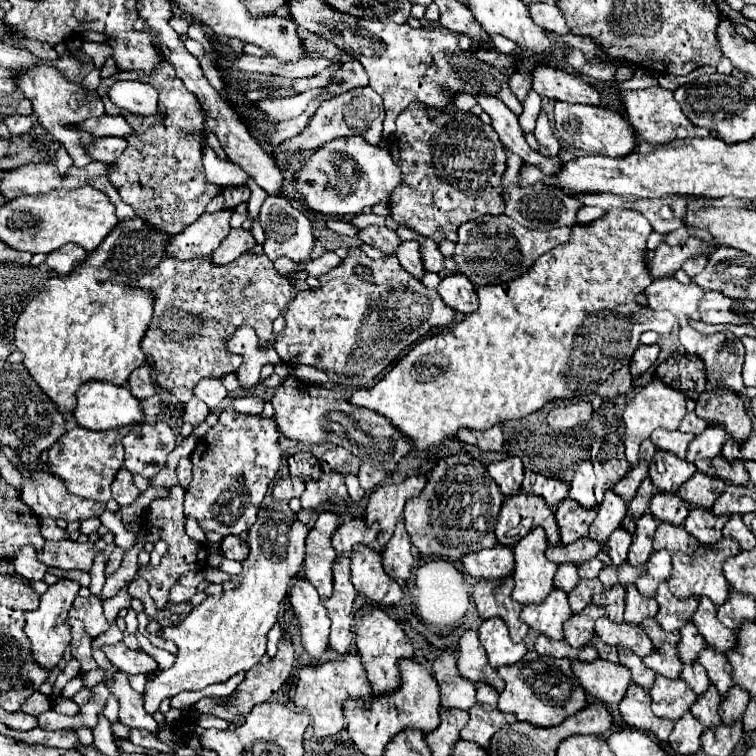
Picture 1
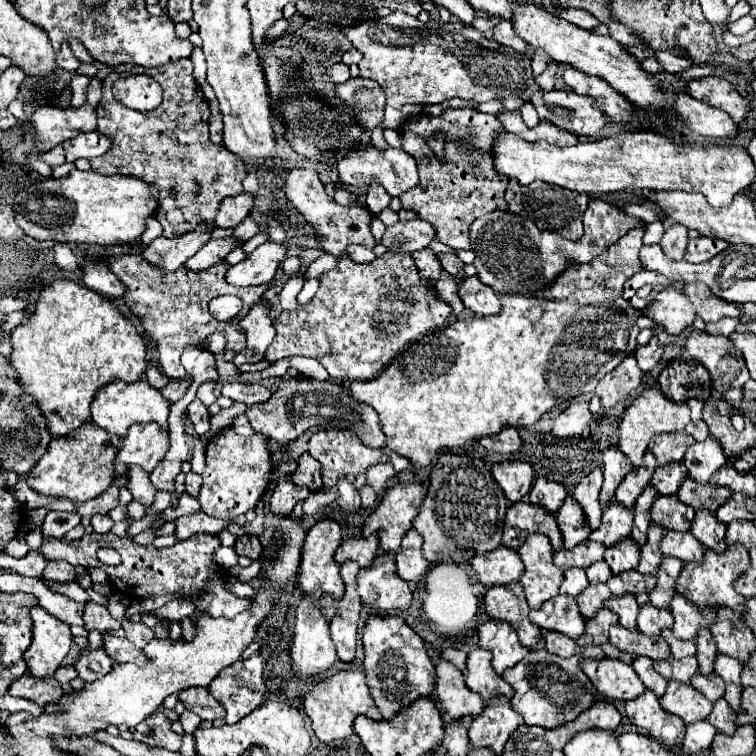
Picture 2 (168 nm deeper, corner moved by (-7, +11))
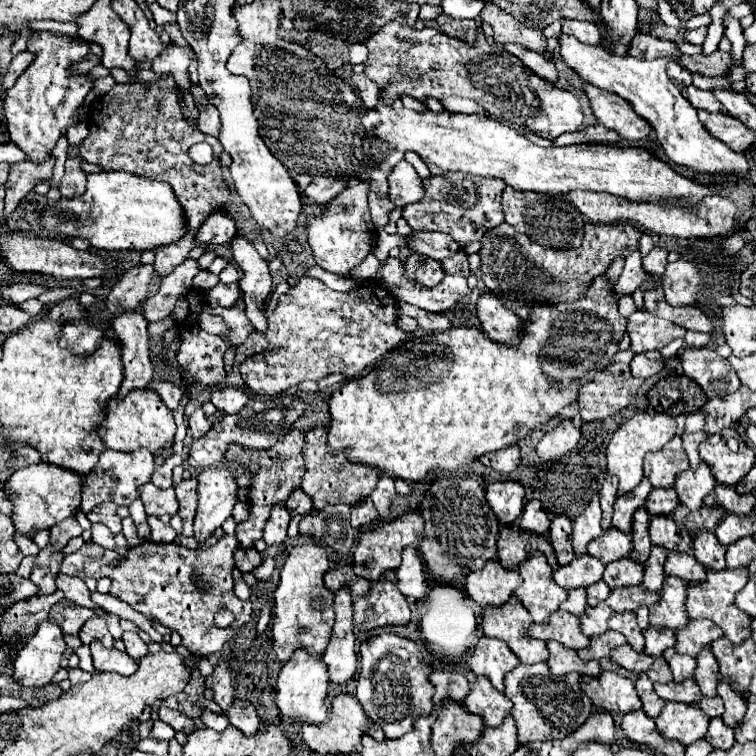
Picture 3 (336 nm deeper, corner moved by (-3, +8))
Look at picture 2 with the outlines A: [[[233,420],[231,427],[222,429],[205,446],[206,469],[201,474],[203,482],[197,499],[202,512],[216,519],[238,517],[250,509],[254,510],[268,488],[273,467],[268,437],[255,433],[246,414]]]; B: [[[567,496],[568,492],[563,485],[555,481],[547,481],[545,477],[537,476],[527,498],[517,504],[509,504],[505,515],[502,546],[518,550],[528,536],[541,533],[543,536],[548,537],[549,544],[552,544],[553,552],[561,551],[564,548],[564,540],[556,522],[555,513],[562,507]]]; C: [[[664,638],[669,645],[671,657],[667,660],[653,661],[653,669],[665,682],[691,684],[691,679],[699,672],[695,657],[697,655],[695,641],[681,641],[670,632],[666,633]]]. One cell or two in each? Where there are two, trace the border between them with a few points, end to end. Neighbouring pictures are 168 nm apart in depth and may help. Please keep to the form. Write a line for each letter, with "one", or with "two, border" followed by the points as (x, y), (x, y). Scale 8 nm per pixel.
A: two, border (229, 427), (242, 436), (252, 436), (255, 434)
B: two, border (525, 499), (532, 505), (535, 504), (542, 507), (554, 515)
C: two, border (671, 656), (676, 659), (689, 655), (694, 656)

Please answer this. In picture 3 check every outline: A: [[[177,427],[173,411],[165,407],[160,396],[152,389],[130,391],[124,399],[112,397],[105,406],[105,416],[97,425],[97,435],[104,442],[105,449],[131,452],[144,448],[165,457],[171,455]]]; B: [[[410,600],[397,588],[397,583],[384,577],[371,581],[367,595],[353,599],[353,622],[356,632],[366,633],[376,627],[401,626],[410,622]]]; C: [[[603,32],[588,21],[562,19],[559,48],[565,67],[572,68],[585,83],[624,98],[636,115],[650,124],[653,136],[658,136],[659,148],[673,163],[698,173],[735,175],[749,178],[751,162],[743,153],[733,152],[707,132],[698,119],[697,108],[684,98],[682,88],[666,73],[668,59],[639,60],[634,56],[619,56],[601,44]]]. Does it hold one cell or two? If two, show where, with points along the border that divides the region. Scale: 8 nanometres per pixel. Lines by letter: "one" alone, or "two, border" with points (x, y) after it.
A: one
B: one
C: two, border (562, 32), (568, 33), (584, 43), (600, 43)

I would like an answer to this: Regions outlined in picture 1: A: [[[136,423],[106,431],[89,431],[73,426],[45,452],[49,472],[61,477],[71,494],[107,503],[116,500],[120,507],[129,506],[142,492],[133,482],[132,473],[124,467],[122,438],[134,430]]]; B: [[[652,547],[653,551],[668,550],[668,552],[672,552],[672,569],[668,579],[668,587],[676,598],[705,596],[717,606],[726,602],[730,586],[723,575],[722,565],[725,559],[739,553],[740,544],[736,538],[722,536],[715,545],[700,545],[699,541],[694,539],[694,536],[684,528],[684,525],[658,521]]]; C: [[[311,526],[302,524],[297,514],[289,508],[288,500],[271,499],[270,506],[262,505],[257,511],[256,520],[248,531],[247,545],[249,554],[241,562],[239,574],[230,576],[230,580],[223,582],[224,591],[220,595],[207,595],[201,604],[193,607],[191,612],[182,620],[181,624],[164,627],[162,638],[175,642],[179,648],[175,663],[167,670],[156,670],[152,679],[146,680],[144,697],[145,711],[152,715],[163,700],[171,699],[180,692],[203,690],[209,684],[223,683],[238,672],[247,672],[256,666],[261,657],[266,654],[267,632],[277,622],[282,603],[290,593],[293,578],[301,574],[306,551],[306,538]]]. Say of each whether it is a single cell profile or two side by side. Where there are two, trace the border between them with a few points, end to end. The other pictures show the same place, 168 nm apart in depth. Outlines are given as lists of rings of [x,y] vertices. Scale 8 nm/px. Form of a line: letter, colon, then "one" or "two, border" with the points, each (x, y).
A: two, border (123, 467), (116, 472), (110, 484), (112, 498)
B: two, border (700, 545), (692, 552), (678, 550), (672, 553)
C: one

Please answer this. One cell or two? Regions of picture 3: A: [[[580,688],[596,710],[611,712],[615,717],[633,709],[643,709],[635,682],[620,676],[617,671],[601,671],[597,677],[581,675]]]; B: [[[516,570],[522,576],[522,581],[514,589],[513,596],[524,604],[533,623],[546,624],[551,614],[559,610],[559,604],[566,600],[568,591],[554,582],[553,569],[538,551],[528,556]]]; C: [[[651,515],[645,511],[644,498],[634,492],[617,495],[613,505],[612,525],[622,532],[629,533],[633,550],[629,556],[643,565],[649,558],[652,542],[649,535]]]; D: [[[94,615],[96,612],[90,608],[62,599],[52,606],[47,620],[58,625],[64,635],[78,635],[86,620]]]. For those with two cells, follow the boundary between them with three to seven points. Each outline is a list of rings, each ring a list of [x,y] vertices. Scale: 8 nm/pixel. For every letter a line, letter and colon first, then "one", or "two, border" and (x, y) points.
A: one
B: one
C: two, border (644, 507), (639, 507), (632, 515), (629, 533)
D: one

